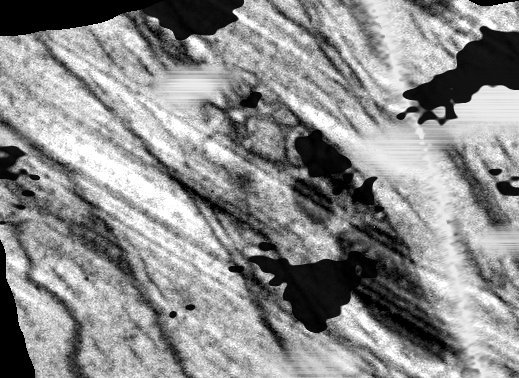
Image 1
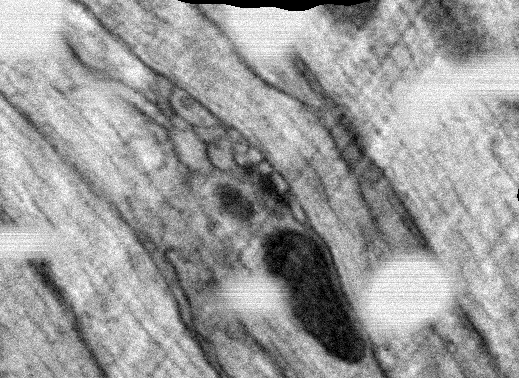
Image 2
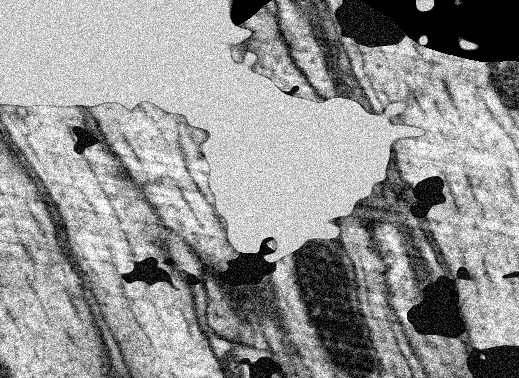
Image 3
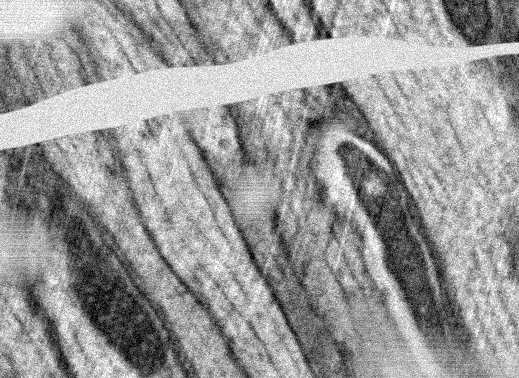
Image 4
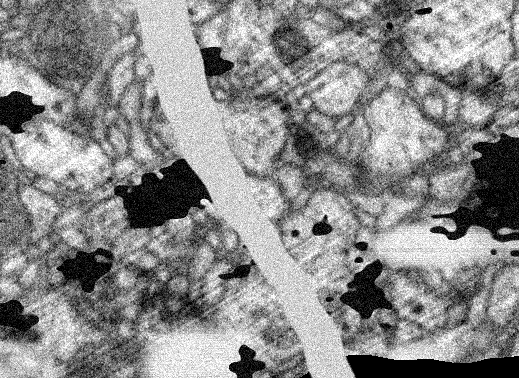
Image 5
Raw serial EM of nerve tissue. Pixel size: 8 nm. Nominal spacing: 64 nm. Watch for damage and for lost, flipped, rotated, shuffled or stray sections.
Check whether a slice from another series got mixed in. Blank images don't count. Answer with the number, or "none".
5

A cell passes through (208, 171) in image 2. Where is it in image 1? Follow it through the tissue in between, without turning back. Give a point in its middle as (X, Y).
(265, 137)

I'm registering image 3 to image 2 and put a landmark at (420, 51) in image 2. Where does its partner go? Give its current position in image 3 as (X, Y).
(474, 83)

